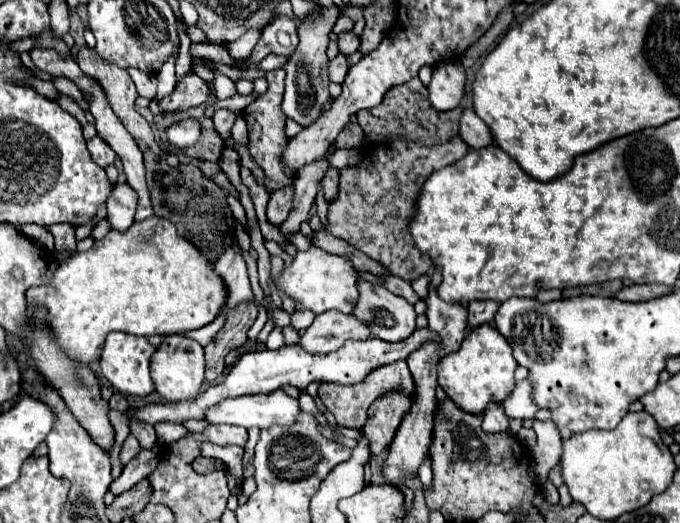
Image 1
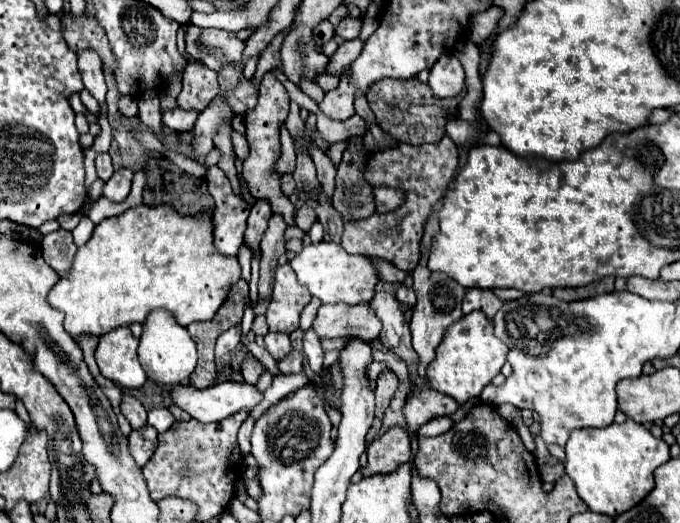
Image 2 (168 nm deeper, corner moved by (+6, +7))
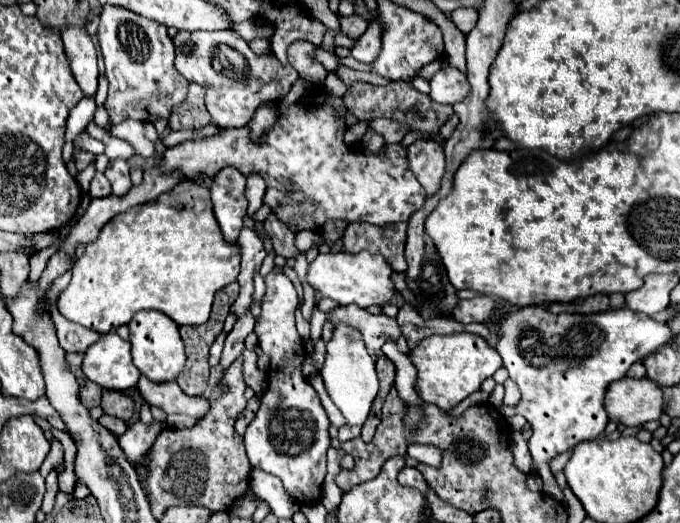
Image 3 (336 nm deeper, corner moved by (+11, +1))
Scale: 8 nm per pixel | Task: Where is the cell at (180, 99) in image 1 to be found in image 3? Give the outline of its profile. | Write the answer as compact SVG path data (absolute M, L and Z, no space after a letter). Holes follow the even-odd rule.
M190 85L188 97L184 103L176 105L172 109L172 115L168 119L168 127L172 131L182 131L182 129L202 129L212 123L210 113L204 107L204 87L200 85Z

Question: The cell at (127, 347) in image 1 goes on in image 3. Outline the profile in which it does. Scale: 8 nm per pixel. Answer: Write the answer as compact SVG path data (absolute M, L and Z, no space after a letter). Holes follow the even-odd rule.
M118 333L100 335L100 339L88 347L82 371L86 379L112 391L128 391L136 387L140 379L140 371L132 363L130 341L124 341Z

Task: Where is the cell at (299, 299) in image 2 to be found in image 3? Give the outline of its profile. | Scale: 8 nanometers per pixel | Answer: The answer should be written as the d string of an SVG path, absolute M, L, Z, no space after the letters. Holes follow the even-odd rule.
M268 273L264 281L266 295L262 299L262 317L256 323L254 333L258 335L260 349L270 357L268 389L260 397L256 417L246 427L244 445L252 467L280 477L286 491L296 497L298 503L310 503L322 495L326 451L330 447L330 421L316 389L302 373L306 349L294 323L294 313L298 307L296 289L284 273Z

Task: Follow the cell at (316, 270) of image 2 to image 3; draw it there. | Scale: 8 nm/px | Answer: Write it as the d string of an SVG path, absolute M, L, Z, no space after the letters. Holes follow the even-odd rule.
M340 251L340 253L318 255L310 263L306 279L312 285L312 289L322 293L322 297L330 297L330 299L338 301L340 305L354 303L354 305L366 309L370 305L384 305L396 295L390 275L392 275L392 267L380 253L360 251L360 253L350 255L350 253Z

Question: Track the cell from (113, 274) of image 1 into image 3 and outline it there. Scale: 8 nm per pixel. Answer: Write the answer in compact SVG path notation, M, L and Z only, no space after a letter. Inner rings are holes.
M180 181L176 189L162 193L156 201L128 209L116 215L98 239L86 245L82 257L74 261L72 279L58 297L58 311L88 329L110 333L126 325L136 311L156 309L168 315L178 325L202 325L210 317L210 307L216 291L234 283L240 271L240 245L228 245L220 233L218 221L212 213L210 189L194 181Z

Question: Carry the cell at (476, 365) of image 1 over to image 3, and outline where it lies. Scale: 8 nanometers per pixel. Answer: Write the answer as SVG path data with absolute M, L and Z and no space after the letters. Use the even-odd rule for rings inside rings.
M470 333L426 337L418 347L410 351L410 361L418 369L418 397L426 403L438 405L442 411L454 409L462 399L478 391L484 379L492 377L494 371L502 367L502 357L498 357L496 349L488 347L480 335Z

